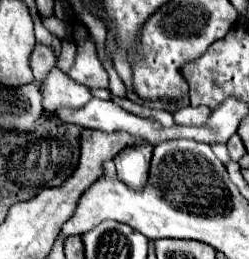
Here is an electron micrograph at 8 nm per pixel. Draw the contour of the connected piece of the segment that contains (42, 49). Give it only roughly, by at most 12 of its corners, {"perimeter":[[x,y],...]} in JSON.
{"perimeter":[[37,43],[31,53],[35,79],[41,83],[55,67],[55,51]]}

